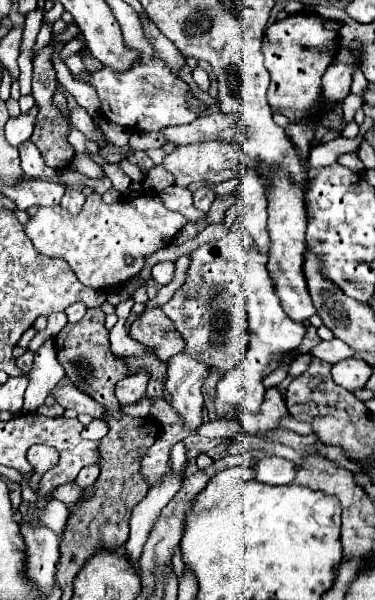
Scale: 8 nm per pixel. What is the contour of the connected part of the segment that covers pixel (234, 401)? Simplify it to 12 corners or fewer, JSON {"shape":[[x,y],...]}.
{"shape":[[246,249],[246,359],[216,385],[222,419],[258,413],[264,369],[306,327],[280,307],[268,257]]}

